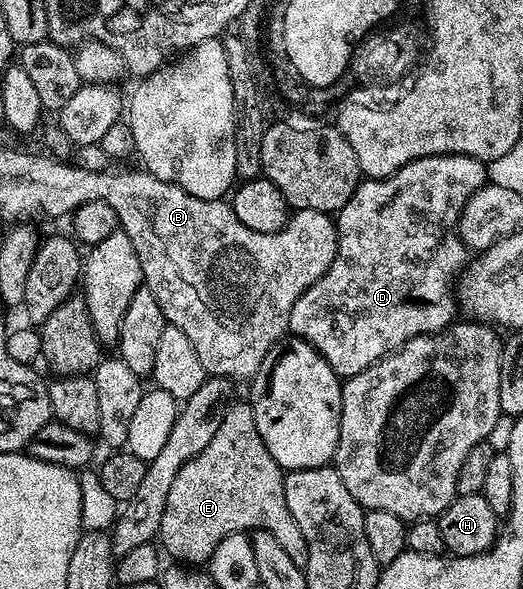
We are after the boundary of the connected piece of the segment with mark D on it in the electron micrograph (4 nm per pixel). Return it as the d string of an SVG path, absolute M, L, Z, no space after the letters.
M469 155L422 157L401 167L388 177L360 180L349 203L345 203L345 207L341 207L334 218L339 238L337 239L337 255L333 259L329 271L325 271L325 275L321 275L321 279L317 279L317 283L313 283L313 287L309 287L309 291L305 291L305 295L301 295L301 299L297 299L297 303L293 303L293 311L289 315L287 324L290 336L300 337L302 341L309 343L322 355L325 363L329 363L329 367L333 367L333 371L340 379L346 379L365 371L365 367L373 367L373 363L377 363L382 357L389 356L394 349L399 349L405 343L409 343L409 339L420 337L426 333L440 333L442 329L446 329L456 320L455 313L457 314L457 293L453 286L469 261L469 250L459 238L459 216L465 203L469 203L469 199L474 193L486 184L488 184L487 165Z

